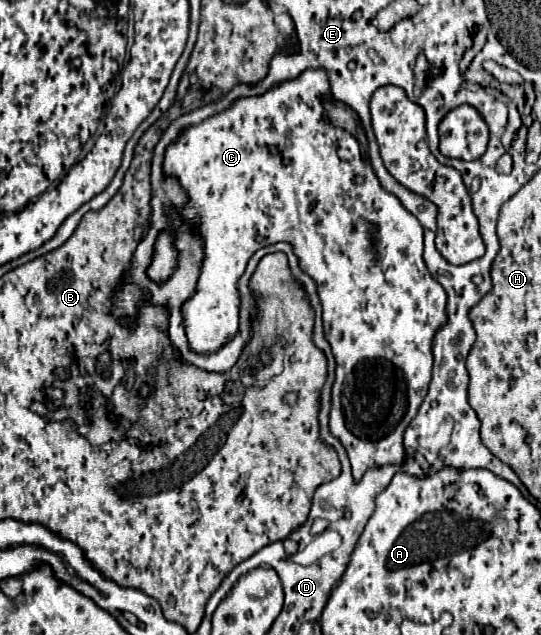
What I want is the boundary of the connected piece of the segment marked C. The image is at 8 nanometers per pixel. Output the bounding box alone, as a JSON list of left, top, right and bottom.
[164,69,446,481]

